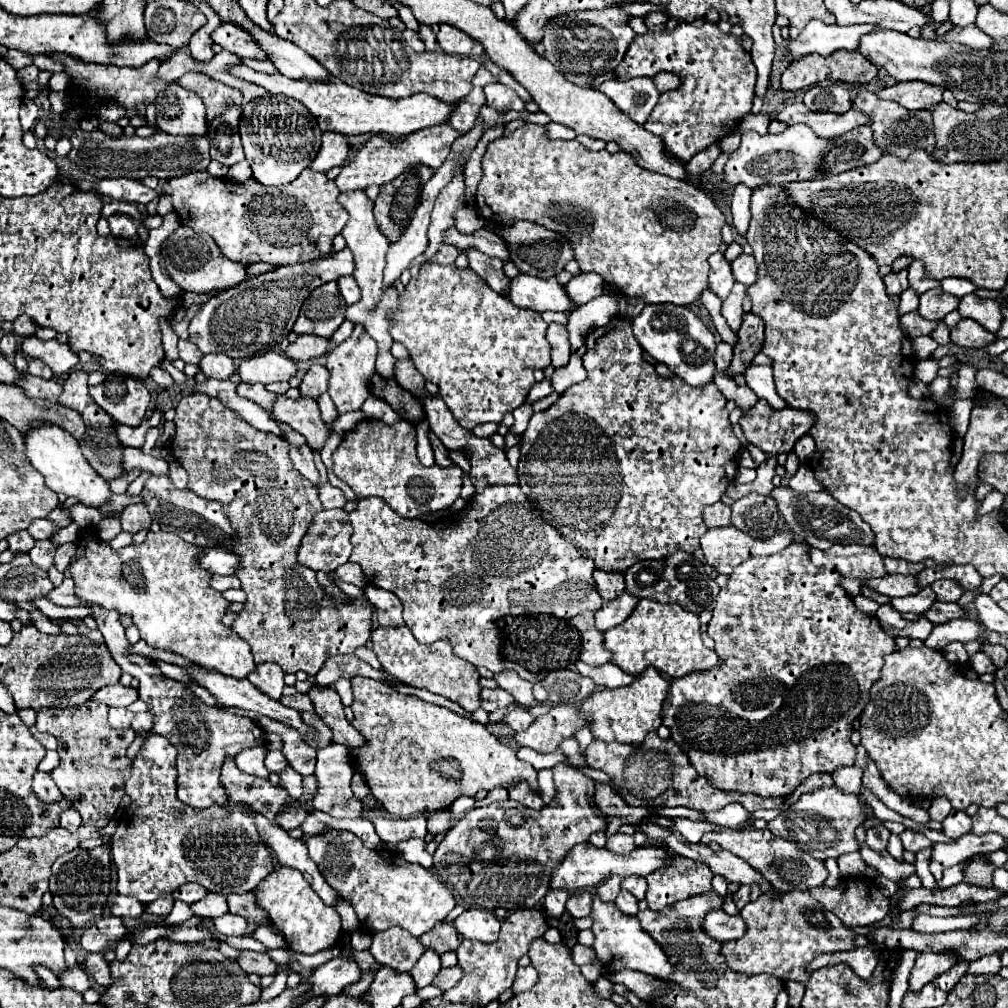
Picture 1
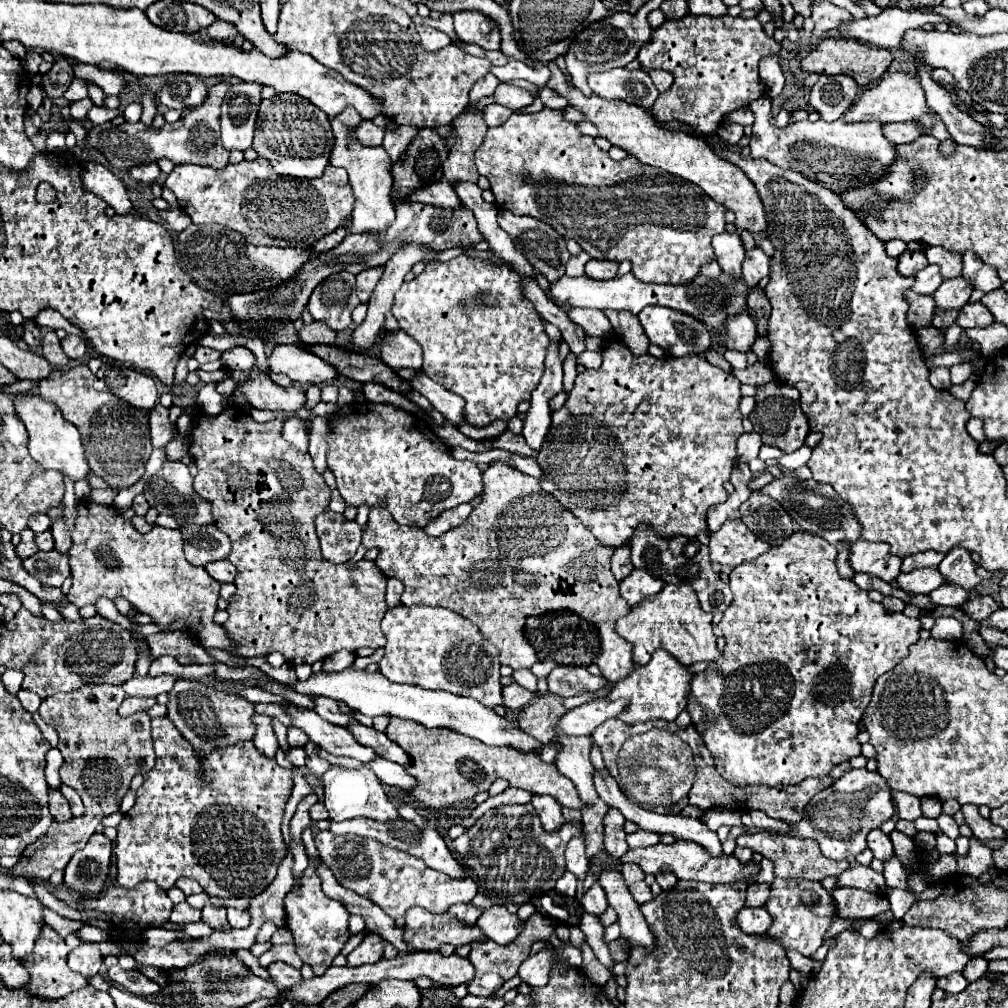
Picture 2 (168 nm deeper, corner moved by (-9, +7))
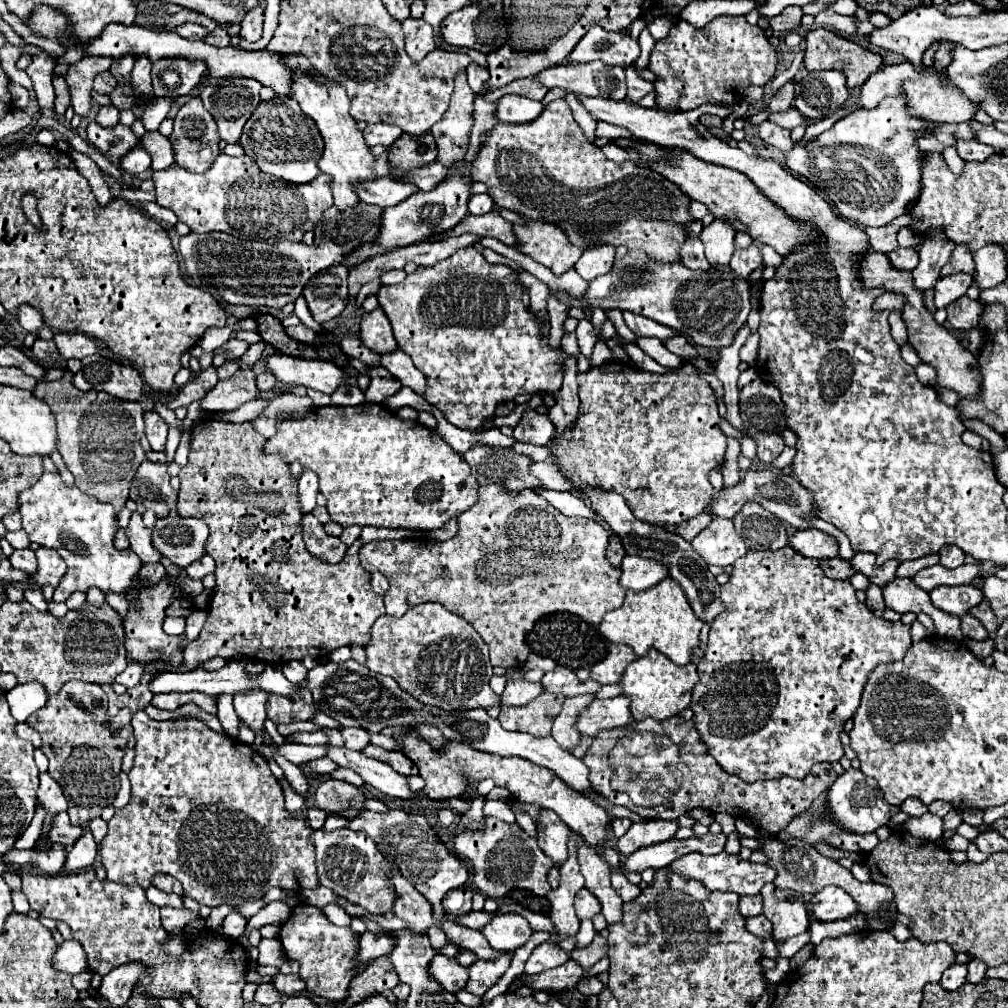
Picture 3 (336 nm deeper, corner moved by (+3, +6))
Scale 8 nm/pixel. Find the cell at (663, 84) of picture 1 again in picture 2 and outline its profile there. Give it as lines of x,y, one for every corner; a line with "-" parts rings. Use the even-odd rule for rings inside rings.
650,70
648,72
648,76
652,78
652,82
656,84
656,88
658,88
658,92
666,92
668,88
670,88
670,84
672,84
672,74
668,74
666,70

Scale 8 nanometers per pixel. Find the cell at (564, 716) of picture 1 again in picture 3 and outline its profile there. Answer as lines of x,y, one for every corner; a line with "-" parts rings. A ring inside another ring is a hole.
624,695
612,699
594,699
590,707
580,711
576,719
576,729
580,735
594,737
600,729
622,727
632,721
628,707
630,701

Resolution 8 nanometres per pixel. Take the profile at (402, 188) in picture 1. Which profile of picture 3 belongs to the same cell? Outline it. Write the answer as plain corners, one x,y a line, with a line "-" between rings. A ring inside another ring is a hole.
402,133
388,153
388,163
392,167
392,177
402,179
406,173
432,165
436,161
436,141
430,133
412,137

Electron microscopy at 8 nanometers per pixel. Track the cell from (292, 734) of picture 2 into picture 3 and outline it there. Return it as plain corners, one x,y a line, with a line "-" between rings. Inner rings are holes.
314,731
314,733
292,733
288,735
290,743
302,743
302,745
326,745
328,737
322,731

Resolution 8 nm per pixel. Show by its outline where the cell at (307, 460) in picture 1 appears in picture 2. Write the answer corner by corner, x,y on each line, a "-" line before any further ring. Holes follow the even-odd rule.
288,418
284,420
282,436
292,442
298,450
308,450
308,434
306,434
306,424
302,424
300,418

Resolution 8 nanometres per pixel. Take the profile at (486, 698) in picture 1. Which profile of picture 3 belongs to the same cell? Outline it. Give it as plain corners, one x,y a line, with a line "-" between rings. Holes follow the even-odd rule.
526,679
520,681
508,681
506,689
500,697
502,705
526,705
530,703
534,697
538,697
542,693
542,685
540,683
530,683

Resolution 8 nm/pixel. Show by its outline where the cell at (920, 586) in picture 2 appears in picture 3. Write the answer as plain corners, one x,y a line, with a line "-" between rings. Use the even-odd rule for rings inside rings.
974,563
974,565
962,565
958,569
944,569
942,565
932,565
932,567
924,567
920,569
912,581
924,589
924,591
932,591
940,585
964,585
970,583
976,575
980,575
982,565

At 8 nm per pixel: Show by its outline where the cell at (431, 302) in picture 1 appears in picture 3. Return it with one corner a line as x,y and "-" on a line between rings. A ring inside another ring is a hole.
466,247
466,249
460,249
456,251
452,257
436,263
434,267
418,267
412,275
408,275
402,283
398,285
382,285
380,291
378,291
378,301
380,301
380,307
382,311
386,313
392,329
394,329
394,337
398,341
398,347
410,355
410,359
414,361
414,365
424,373
426,377
426,393
424,393
424,399
430,403
430,405
436,405
444,417
460,427
460,429
480,429
484,425
486,419
494,417
494,411
500,403
504,401
512,401
516,395
526,395
526,393
536,393
536,391
548,391
548,393
554,393
558,387
560,387
560,365
564,363
566,355
564,351
554,351
548,347
548,339
546,337
540,337
540,331
538,331
538,325
536,325
536,319
532,317
532,313
522,305
522,285
518,281
518,275
508,267
508,265
492,265
488,263
482,253
478,253
474,247

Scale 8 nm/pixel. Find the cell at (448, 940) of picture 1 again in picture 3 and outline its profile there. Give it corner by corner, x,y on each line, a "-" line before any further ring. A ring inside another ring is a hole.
464,885
460,889
452,889
444,897
444,901
442,901
444,911
448,915
454,915
454,917
460,917
460,915
470,913
470,909
472,909
472,895
474,895
474,891
472,891
470,885

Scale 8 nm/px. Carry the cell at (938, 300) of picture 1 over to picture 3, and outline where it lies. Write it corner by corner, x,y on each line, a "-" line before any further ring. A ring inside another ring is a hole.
952,273
952,275
940,277
934,285
936,309
944,309
952,301
956,301
960,295
966,295
970,285
972,285
972,275
966,275
966,273

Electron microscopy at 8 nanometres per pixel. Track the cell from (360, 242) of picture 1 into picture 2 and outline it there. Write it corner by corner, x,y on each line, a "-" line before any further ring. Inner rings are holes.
346,108
344,112
340,112
340,116
336,116
336,120
330,120
332,130
334,130
334,138
336,144
332,148
332,156
330,156
330,164
332,166
342,166
348,170
350,176
350,186
354,190
354,198
356,198
356,208
352,210
352,232
380,232
386,226
392,224
394,220
394,204
392,204
392,160
386,154
386,150
382,146
370,148
360,144
354,138
354,130
360,124
360,114
354,108

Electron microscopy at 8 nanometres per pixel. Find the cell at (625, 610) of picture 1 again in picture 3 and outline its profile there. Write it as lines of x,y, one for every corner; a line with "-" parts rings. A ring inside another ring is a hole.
626,555
622,561
622,575
620,575
620,587
630,591
646,591
652,589
656,583
666,579
666,569
658,561
640,559
636,555

